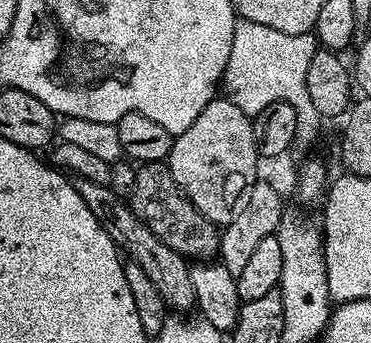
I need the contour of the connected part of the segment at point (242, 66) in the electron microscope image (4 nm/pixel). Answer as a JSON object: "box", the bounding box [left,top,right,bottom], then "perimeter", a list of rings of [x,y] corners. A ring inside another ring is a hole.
{"box":[223,19,323,143],"perimeter":[[[234,19],[231,54],[227,58],[223,77],[224,87],[229,87],[227,98],[235,106],[239,106],[239,110],[246,112],[250,118],[259,115],[263,106],[271,106],[271,102],[291,102],[299,118],[297,140],[300,143],[311,143],[317,136],[317,127],[323,124],[323,118],[317,113],[315,106],[311,106],[311,94],[307,94],[307,66],[311,66],[311,58],[317,53],[318,47],[313,32],[283,34],[283,30],[271,30],[271,26],[259,26],[259,22]]]}

